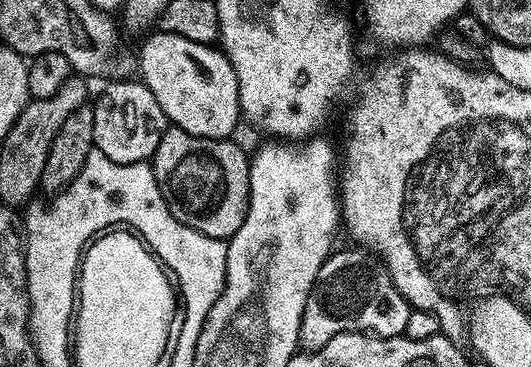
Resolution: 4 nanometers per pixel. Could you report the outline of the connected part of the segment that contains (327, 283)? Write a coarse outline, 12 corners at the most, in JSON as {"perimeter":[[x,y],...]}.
{"perimeter":[[366,248],[332,252],[299,344],[406,334],[410,303]]}

